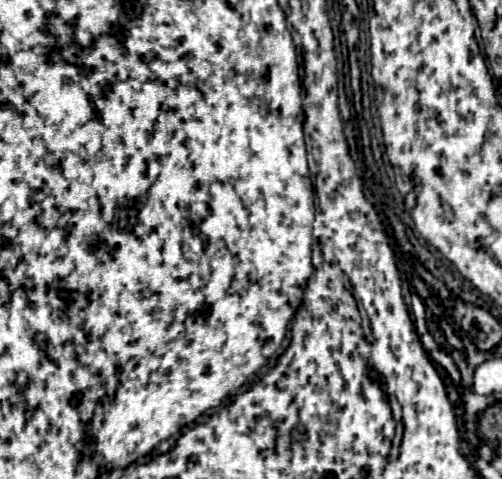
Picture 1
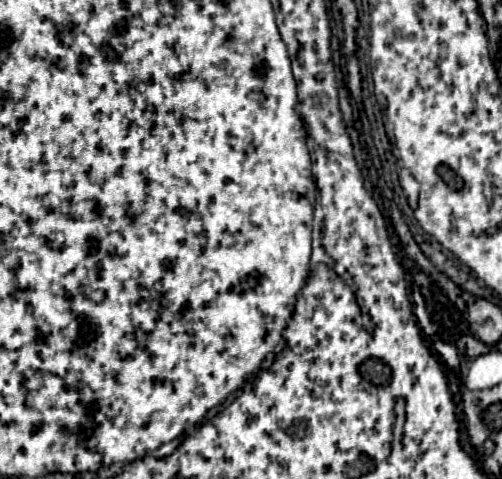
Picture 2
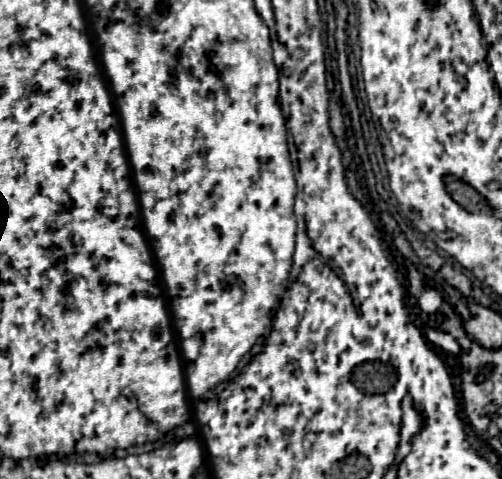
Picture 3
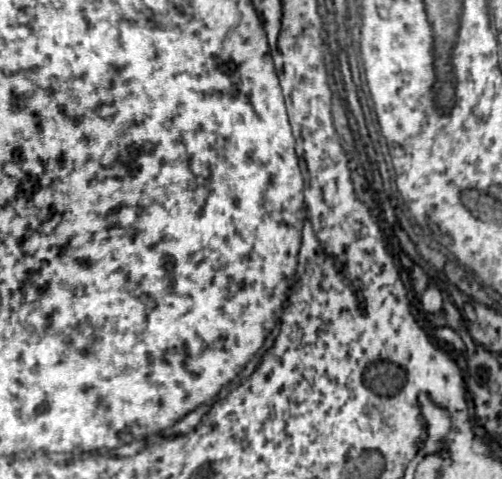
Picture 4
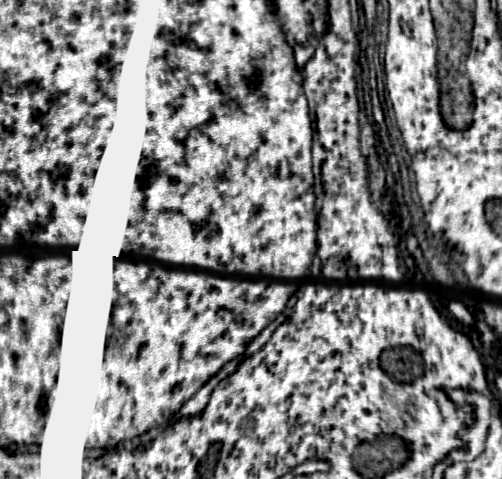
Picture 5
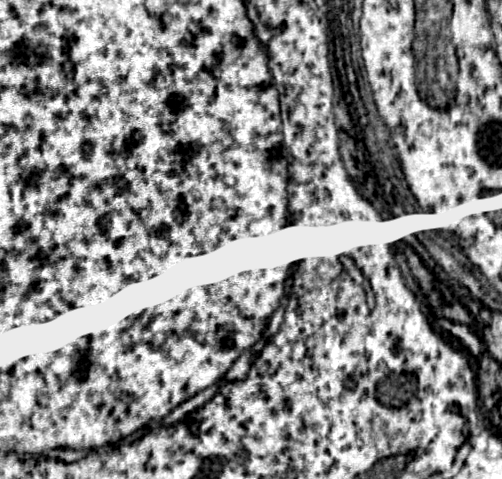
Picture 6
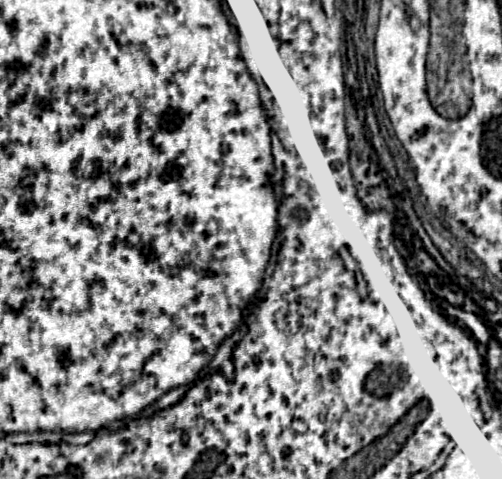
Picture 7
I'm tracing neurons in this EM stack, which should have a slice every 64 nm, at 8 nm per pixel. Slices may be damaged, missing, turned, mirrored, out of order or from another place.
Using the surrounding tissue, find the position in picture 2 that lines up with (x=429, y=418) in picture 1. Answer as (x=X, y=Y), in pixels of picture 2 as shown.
(x=425, y=412)

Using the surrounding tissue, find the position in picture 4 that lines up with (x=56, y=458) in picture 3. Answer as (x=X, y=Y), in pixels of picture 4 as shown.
(x=36, y=463)

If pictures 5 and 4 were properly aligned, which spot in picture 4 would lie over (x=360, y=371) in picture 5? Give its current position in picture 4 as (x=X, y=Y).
(x=348, y=390)

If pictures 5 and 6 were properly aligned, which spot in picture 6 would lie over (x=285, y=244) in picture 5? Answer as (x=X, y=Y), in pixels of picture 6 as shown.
(x=259, y=213)

